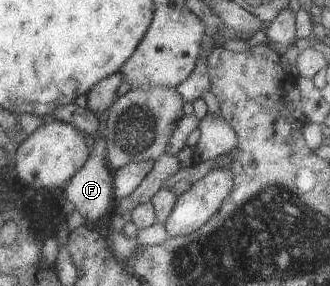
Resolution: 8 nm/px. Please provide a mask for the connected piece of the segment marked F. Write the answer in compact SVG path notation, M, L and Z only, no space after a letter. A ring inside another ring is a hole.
M105 109L105 111L98 116L99 131L97 131L97 135L94 136L89 159L86 165L71 178L71 181L65 187L66 199L73 203L78 213L84 217L86 223L91 225L91 227L95 227L99 221L103 221L103 217L109 213L111 203L113 203L114 172L110 169L106 161L108 145L106 144L105 135L102 134L107 127L109 115L109 109Z

